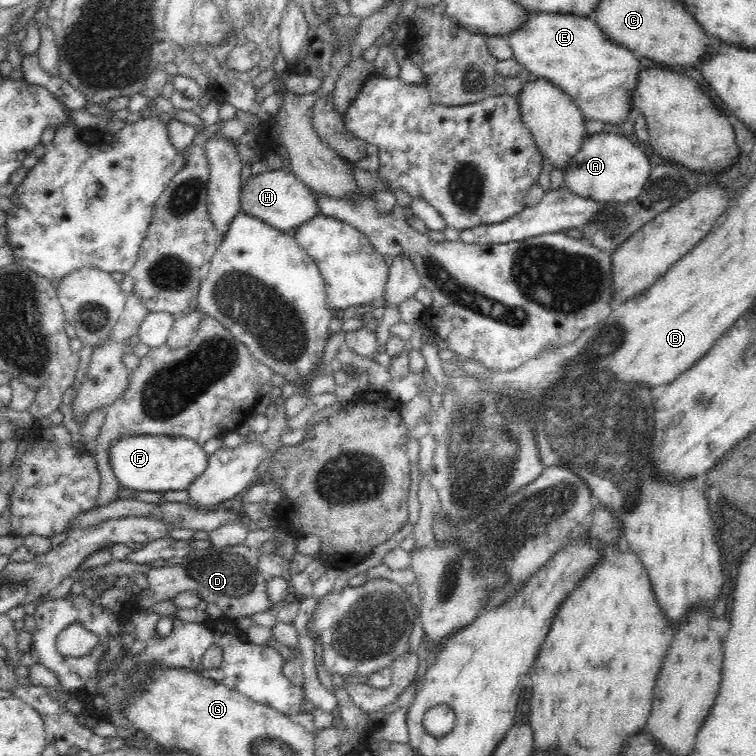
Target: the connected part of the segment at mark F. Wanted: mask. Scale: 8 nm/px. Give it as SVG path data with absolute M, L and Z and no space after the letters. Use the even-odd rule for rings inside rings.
M120 435L107 448L109 465L121 486L134 491L164 492L183 490L206 468L208 454L191 438L168 435Z

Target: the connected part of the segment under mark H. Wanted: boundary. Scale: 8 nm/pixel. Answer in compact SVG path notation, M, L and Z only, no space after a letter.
M290 168L270 169L248 176L241 185L239 197L241 212L255 216L255 218L270 224L274 229L282 230L290 235L294 234L298 226L302 226L302 222L319 214L314 191L296 178Z

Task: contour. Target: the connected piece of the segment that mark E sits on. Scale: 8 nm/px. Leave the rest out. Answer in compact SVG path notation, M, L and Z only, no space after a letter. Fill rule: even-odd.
M537 12L505 34L512 58L532 73L560 87L582 111L585 119L620 125L632 111L629 92L634 88L640 63L627 48L612 42L592 16Z

